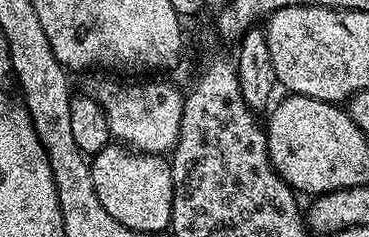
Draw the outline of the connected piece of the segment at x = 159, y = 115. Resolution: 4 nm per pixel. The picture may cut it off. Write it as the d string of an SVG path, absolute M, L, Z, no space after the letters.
M137 78L134 84L116 84L105 80L91 88L91 94L103 106L109 122L109 135L114 141L138 152L169 154L177 145L185 96L165 78Z

